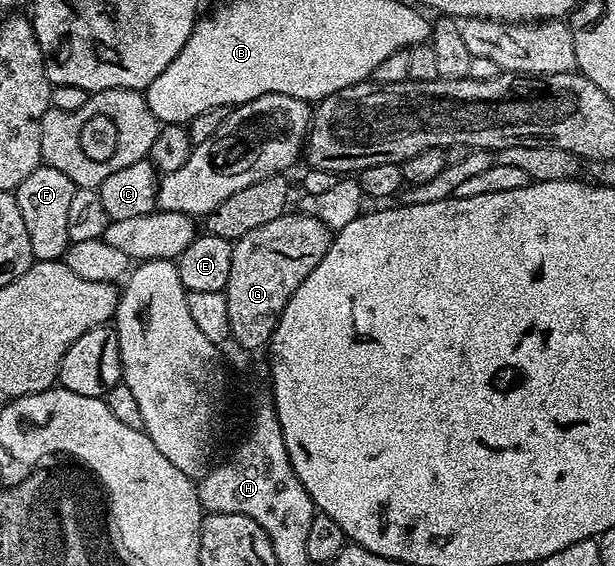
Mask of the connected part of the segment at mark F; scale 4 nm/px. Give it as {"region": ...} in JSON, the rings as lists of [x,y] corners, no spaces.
{"region":[[[40,165],[24,177],[19,185],[16,198],[20,205],[20,213],[24,216],[24,229],[28,229],[28,242],[32,245],[35,260],[61,260],[70,246],[68,237],[68,209],[75,193],[75,185],[60,173],[60,169],[52,169]]]}

